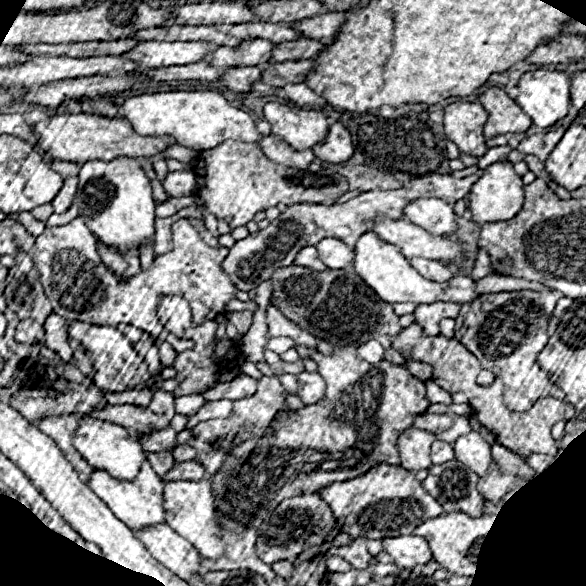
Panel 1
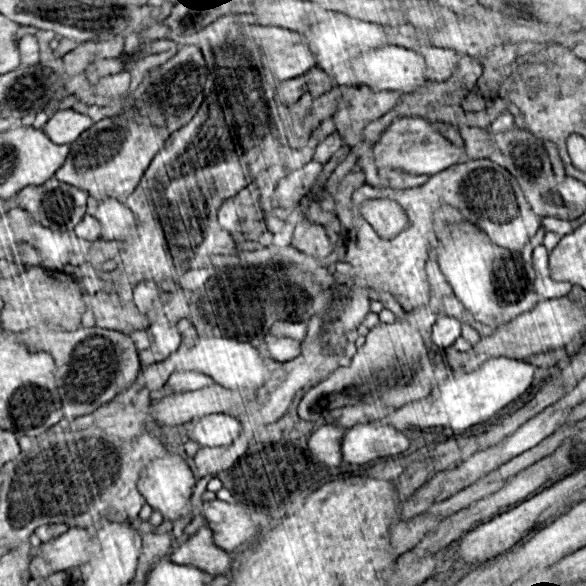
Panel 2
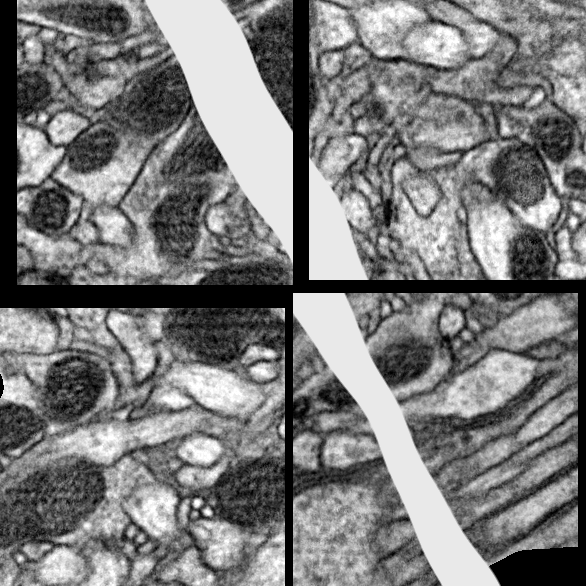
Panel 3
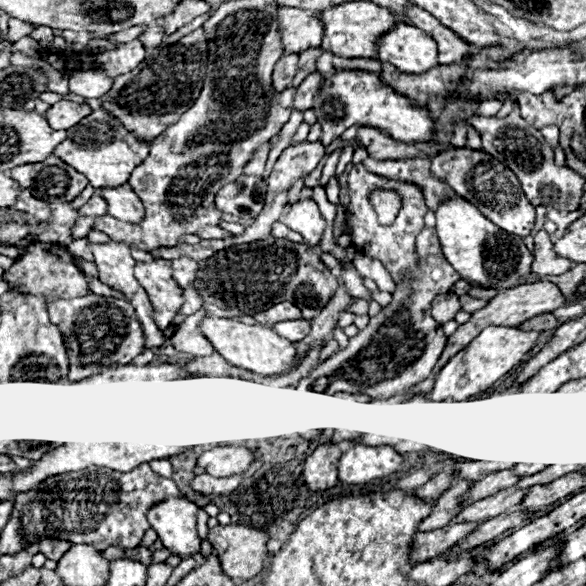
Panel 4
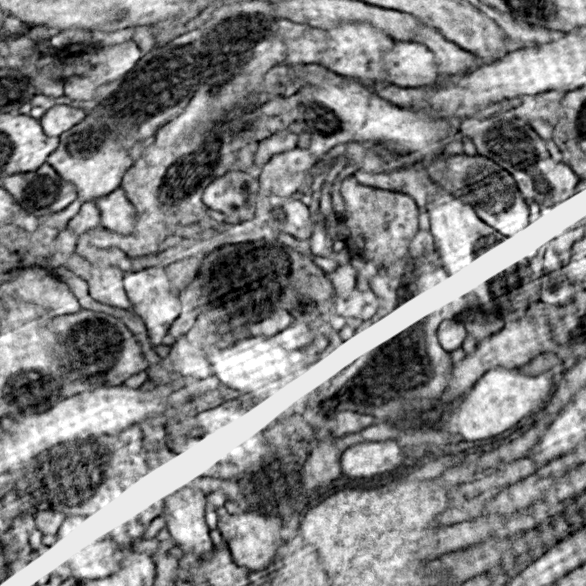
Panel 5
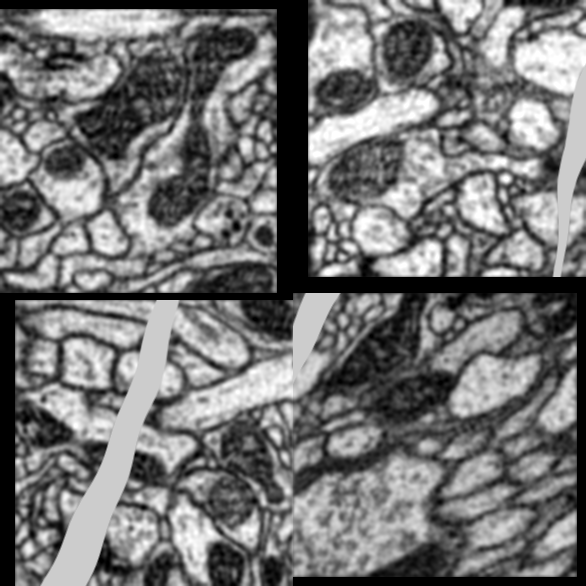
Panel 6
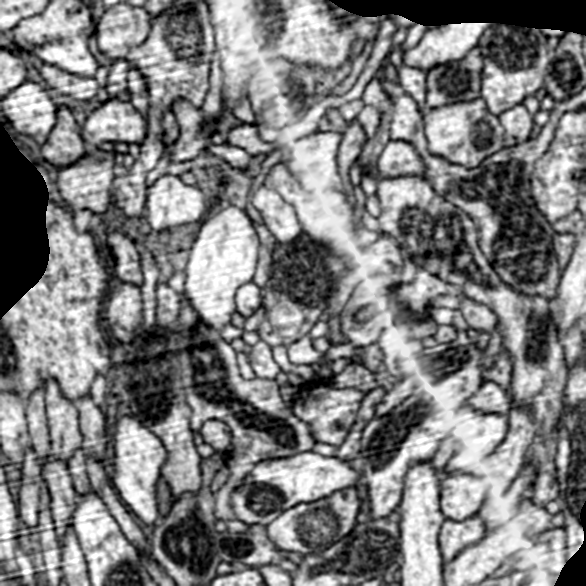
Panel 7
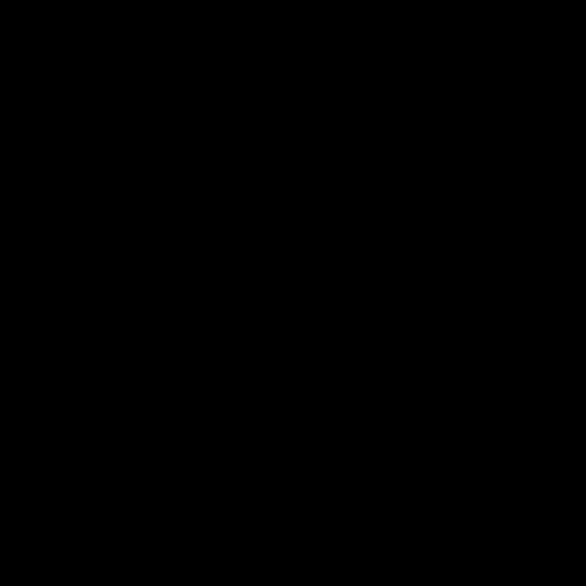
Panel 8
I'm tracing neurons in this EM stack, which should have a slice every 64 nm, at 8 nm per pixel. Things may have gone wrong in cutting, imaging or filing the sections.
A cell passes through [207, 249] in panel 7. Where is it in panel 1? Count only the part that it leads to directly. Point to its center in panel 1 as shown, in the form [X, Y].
[389, 273]

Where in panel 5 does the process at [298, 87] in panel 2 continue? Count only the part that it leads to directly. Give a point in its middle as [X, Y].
[270, 88]

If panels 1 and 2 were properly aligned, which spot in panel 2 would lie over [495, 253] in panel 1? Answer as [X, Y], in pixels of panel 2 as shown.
[137, 427]

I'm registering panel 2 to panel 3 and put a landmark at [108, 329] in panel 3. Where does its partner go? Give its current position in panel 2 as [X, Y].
[135, 305]

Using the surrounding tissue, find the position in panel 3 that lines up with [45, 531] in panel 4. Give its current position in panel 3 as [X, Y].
[28, 532]

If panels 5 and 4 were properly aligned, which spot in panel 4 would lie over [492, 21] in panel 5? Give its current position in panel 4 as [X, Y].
[497, 17]

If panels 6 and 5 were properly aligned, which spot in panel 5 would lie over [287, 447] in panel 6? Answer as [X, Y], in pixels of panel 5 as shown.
[553, 137]

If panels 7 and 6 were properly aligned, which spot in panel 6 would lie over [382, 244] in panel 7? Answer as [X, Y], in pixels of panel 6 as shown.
[203, 225]

